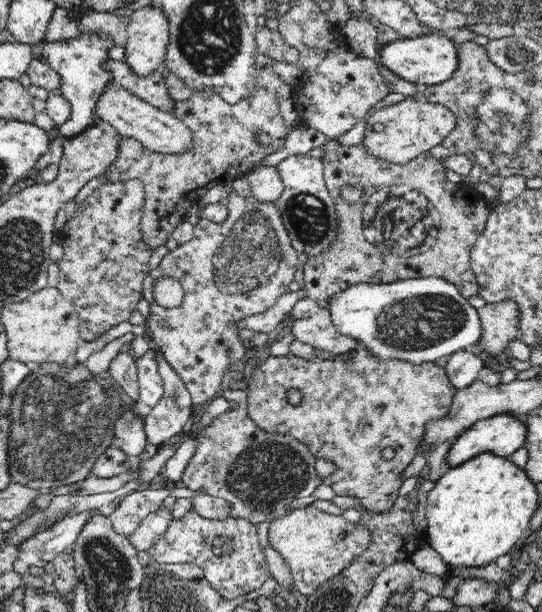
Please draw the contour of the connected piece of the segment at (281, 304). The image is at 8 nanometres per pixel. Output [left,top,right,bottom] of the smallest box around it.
[237,291,300,335]

